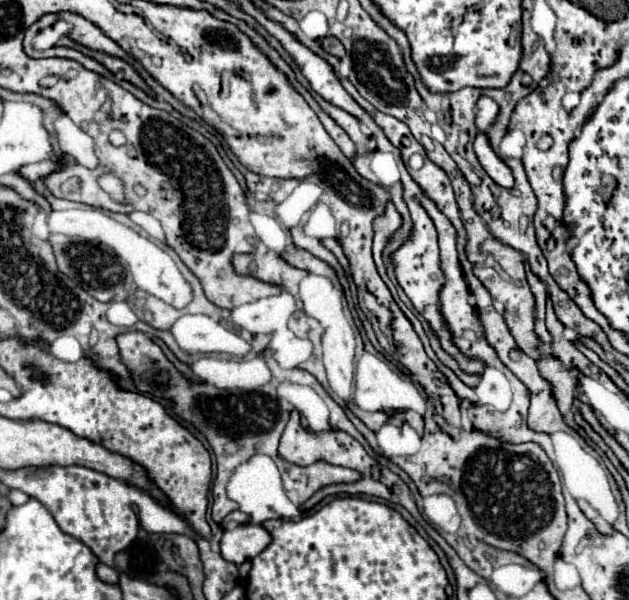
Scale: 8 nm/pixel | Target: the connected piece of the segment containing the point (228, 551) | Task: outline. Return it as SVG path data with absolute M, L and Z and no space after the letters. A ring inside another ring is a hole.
M240 524L224 532L220 540L220 554L224 560L240 566L242 562L258 556L270 542L272 538L262 526Z

